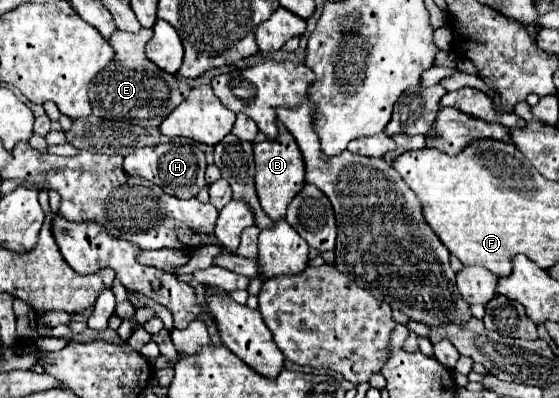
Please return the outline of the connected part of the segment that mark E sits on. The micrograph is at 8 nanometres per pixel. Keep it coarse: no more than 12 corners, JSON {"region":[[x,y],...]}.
{"region":[[153,29],[115,31],[93,115],[159,127],[189,95],[145,55]]}

